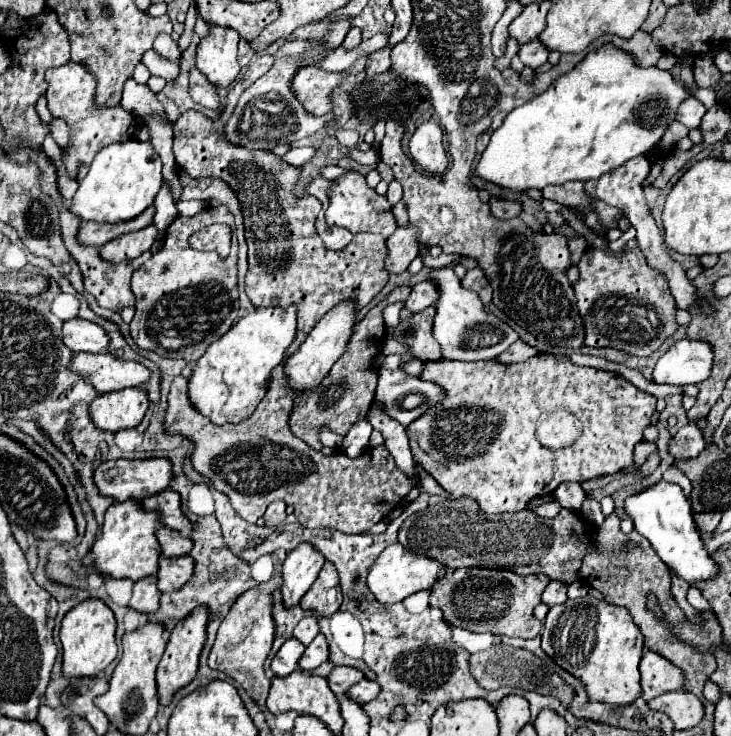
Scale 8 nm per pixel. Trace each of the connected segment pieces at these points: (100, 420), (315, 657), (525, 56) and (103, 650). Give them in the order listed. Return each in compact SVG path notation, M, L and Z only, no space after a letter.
M120 389L116 393L98 395L88 407L92 423L104 431L120 431L136 427L148 409L148 395L140 389Z
M318 635L304 651L304 655L298 661L300 671L314 671L328 659L328 643L322 635Z
M538 39L522 45L518 55L520 55L520 61L524 63L524 67L532 67L532 69L538 69L548 61L548 51L544 49L544 45L540 45Z
M88 599L70 609L62 619L60 629L60 641L64 649L62 675L66 679L84 679L84 677L96 679L118 655L114 631L116 631L114 613L100 599Z

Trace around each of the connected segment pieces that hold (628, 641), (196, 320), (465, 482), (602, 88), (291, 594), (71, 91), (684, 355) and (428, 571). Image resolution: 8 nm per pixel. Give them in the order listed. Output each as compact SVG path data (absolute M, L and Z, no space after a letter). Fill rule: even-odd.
M590 595L568 599L548 611L542 631L542 649L556 665L582 681L588 701L630 705L640 697L640 659L644 649L642 633L632 623L628 609L608 605Z
M226 205L220 207L206 207L194 217L176 217L172 225L166 231L164 247L150 257L138 271L134 271L130 289L136 297L136 311L134 319L130 323L130 335L134 343L140 349L154 351L160 357L168 359L184 359L188 363L198 361L208 345L212 345L216 339L220 339L236 321L238 315L238 289L236 289L236 253L238 253L238 241L236 241L236 225L232 213L226 209ZM212 223L226 223L232 227L232 251L226 259L220 259L216 253L202 253L188 245L188 239L192 233L212 225Z
M534 355L532 359L528 359L524 363L512 363L512 365L502 365L502 363L496 363L496 361L494 363L492 361L460 363L460 361L440 359L440 361L424 363L424 371L420 373L420 379L440 385L444 389L444 401L440 405L434 405L432 409L428 409L428 413L422 413L416 421L412 421L406 427L412 457L454 499L460 499L460 497L474 499L484 513L516 513L516 511L522 511L528 505L528 501L532 501L536 497L552 495L554 489L564 481L584 483L584 481L600 477L600 475L612 475L612 473L622 471L624 467L628 467L632 463L634 445L638 441L642 441L642 433L650 425L650 419L654 415L654 409L656 409L656 397L636 389L630 381L626 381L626 379L614 375L614 373L598 371L598 369L592 369L592 367L578 367L566 357L556 359L552 355Z
M606 45L600 51L592 51L570 73L558 77L542 95L516 107L508 113L502 127L490 137L474 175L514 193L528 189L544 189L546 185L562 185L566 181L590 181L620 167L632 157L650 151L674 121L678 105L688 97L688 91L680 87L672 73L658 67L638 67L634 57Z
M302 543L298 549L288 553L288 557L282 563L284 583L280 587L282 603L286 609L300 603L304 593L316 581L322 565L324 565L324 557L312 545Z
M70 61L62 67L56 69L48 69L46 73L46 81L48 81L48 91L46 91L46 99L48 99L48 109L54 117L66 119L66 123L72 129L72 147L62 151L62 159L66 163L66 169L70 173L70 177L76 177L76 169L82 163L90 163L92 157L96 157L96 153L104 147L104 145L112 145L112 143L120 143L120 141L128 141L136 135L136 119L134 115L126 113L120 105L116 107L98 107L94 103L94 91L96 91L96 77L88 73L86 67Z
M682 339L676 341L654 367L652 383L668 385L690 385L708 379L712 369L712 349L704 341Z
M392 543L372 563L368 577L366 577L366 585L378 603L392 605L392 603L398 603L412 593L418 593L422 589L430 589L442 571L444 571L444 565L438 563L436 559L408 553L400 543Z

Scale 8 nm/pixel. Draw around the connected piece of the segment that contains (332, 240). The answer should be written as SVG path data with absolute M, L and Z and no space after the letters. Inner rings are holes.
M322 207L322 211L316 217L316 233L320 235L320 239L324 241L324 245L328 249L344 249L352 241L352 237L354 237L346 229L326 225L326 221L324 221L324 207Z

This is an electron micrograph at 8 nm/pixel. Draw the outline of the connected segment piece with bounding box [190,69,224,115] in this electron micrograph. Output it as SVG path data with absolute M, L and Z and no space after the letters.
M192 69L192 71L190 71L190 97L192 97L198 105L208 107L208 109L214 109L218 115L220 115L222 109L224 109L224 105L220 103L220 97L218 97L214 85L208 83L198 69Z

